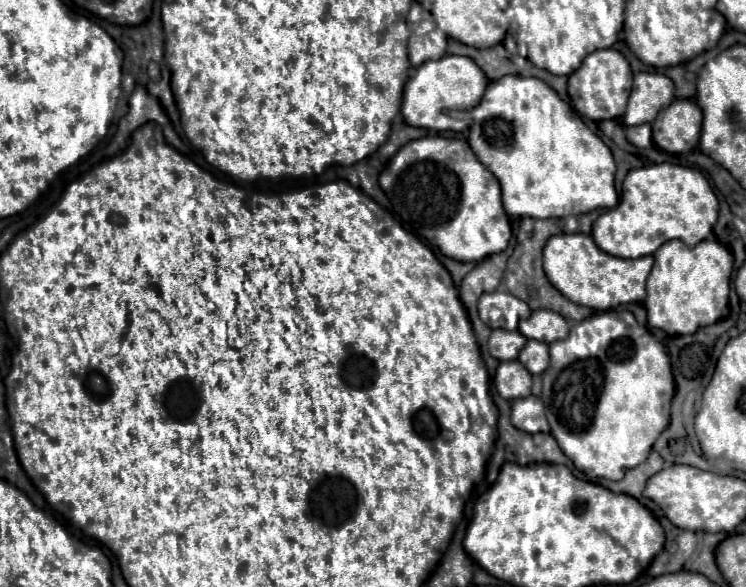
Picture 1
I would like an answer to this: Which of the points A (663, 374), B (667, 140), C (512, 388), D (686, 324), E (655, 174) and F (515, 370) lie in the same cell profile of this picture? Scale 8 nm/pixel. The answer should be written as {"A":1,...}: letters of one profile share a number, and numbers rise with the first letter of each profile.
{"A":1,"B":2,"C":3,"D":4,"E":5,"F":3}

